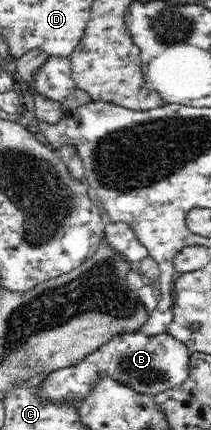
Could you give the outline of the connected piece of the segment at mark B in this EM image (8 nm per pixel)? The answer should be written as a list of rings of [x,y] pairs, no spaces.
[[[139,331],[127,336],[114,337],[106,345],[87,356],[84,362],[72,368],[64,368],[52,374],[43,387],[43,393],[51,399],[60,397],[86,397],[86,391],[100,373],[109,373],[112,377],[131,385],[136,391],[152,396],[168,387],[180,385],[188,377],[189,347],[171,334],[154,339],[147,338]]]

